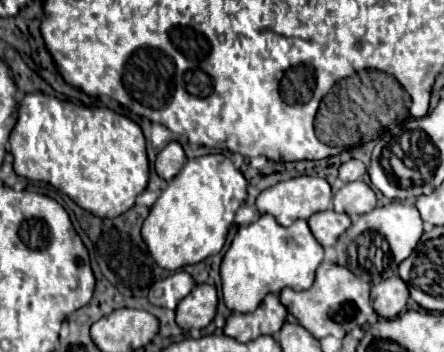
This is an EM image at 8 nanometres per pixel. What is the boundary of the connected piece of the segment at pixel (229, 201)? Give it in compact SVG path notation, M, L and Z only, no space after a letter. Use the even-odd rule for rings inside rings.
M207 154L181 168L181 172L167 184L159 200L143 222L143 240L153 260L165 270L177 270L187 264L197 264L207 256L219 254L227 232L233 224L235 212L247 198L247 180L235 170L233 162L223 154Z

